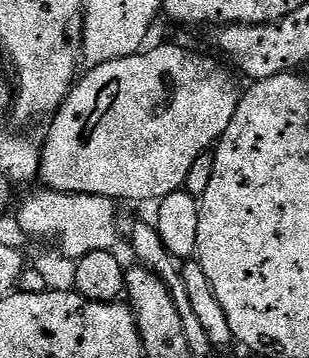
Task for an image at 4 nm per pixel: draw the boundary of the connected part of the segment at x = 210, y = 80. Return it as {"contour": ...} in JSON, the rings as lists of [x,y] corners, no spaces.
{"contour":[[[167,43],[164,47],[144,49],[137,55],[130,55],[117,61],[97,63],[90,68],[87,76],[80,78],[67,94],[67,100],[59,106],[50,120],[51,128],[47,131],[47,140],[41,143],[41,158],[39,160],[39,179],[44,188],[78,195],[100,195],[116,201],[132,199],[135,203],[143,203],[146,199],[160,201],[174,191],[180,190],[189,177],[189,169],[193,169],[193,161],[197,157],[208,154],[218,144],[219,138],[229,129],[229,121],[233,121],[233,113],[237,113],[237,105],[241,94],[241,87],[235,84],[236,76],[222,62],[214,63],[195,51],[186,51],[183,47],[174,47]]]}

